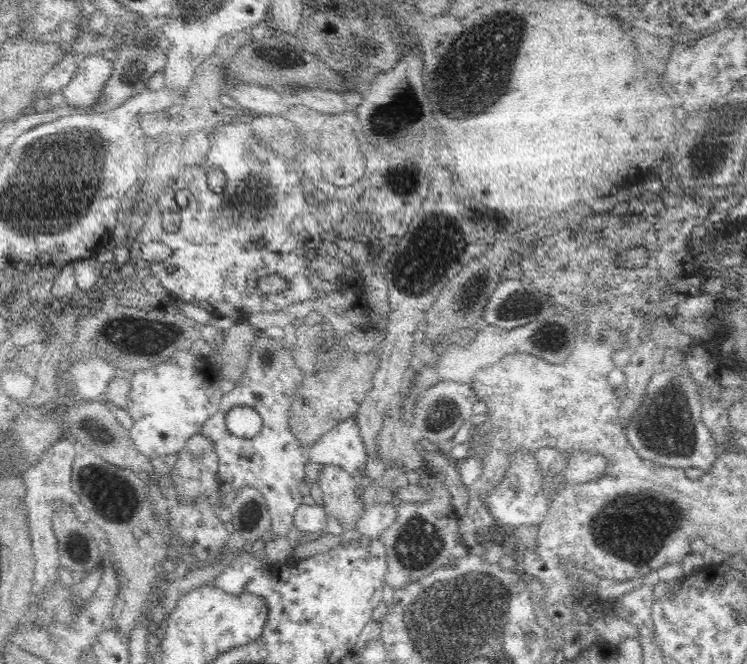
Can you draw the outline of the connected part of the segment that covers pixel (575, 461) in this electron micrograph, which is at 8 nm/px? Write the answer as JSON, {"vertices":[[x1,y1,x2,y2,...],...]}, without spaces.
{"vertices":[[574,451,568,455,568,463,560,475,568,483,585,483,602,477,608,466,610,460,598,453]]}

